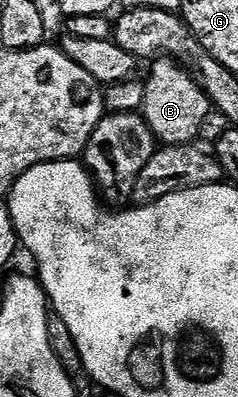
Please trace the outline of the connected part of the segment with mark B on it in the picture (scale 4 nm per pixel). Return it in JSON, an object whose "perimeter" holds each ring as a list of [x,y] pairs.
{"perimeter":[[[157,58],[152,61],[153,73],[144,81],[145,93],[140,115],[153,132],[154,141],[162,145],[192,144],[200,137],[203,118],[211,110],[207,93],[198,84],[196,75],[176,59]]]}

